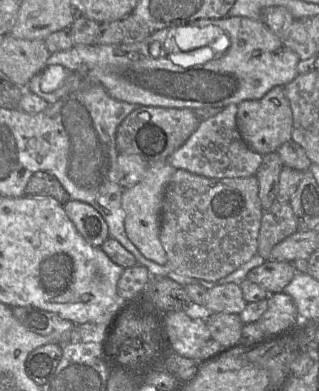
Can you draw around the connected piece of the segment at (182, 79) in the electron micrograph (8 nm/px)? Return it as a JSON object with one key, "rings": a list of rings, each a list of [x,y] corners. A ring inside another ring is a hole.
{"rings":[[[226,16],[220,19],[198,19],[188,25],[217,26],[229,37],[230,45],[222,52],[215,52],[210,46],[189,52],[180,50],[169,55],[168,58],[164,47],[160,48],[160,51],[150,48],[150,52],[146,50],[144,53],[138,53],[137,43],[73,46],[68,50],[52,53],[42,70],[31,78],[25,90],[41,97],[48,104],[53,104],[69,93],[89,85],[100,85],[112,98],[122,102],[143,106],[197,109],[226,107],[244,100],[261,99],[273,87],[285,86],[299,74],[297,71],[299,56],[287,48],[281,38],[261,20]]]}

